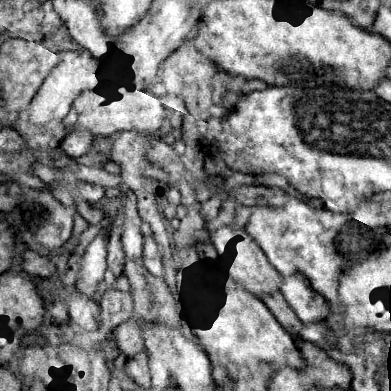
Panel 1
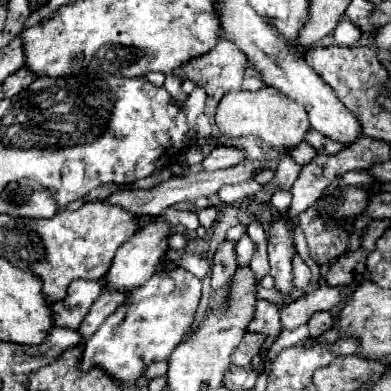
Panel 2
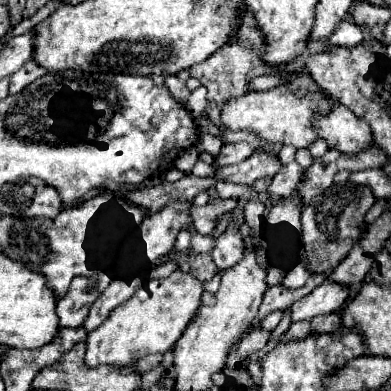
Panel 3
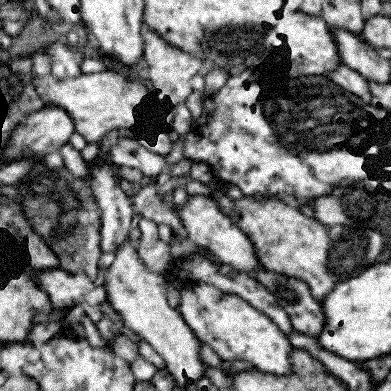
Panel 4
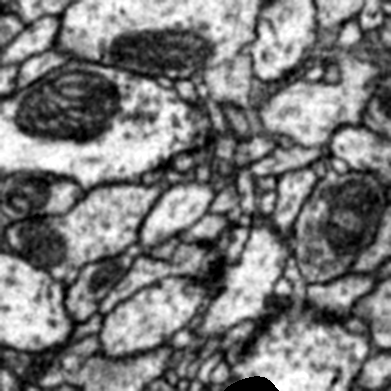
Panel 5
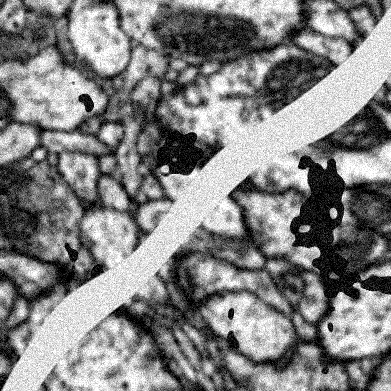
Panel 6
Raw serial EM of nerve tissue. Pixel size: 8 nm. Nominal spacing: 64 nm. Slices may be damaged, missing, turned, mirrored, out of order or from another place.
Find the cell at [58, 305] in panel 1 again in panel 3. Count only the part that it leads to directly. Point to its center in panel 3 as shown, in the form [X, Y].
[327, 323]

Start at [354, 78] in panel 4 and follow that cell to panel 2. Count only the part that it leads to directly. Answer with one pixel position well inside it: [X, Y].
[21, 80]

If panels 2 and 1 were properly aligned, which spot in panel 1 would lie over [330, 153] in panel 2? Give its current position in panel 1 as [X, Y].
[46, 145]

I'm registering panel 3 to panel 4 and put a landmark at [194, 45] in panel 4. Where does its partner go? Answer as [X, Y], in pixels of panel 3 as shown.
[204, 55]

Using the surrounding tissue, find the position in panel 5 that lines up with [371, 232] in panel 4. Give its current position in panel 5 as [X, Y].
[11, 222]

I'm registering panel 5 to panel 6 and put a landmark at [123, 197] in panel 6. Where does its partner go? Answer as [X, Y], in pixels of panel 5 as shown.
[254, 209]

